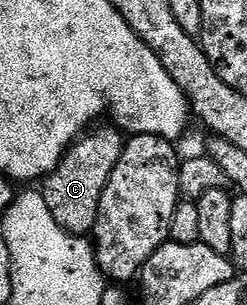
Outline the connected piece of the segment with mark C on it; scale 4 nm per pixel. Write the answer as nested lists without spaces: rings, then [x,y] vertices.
[[[103,126],[92,127],[80,136],[68,148],[63,161],[41,181],[43,197],[49,210],[53,210],[53,218],[57,218],[57,226],[61,226],[73,236],[94,233],[97,210],[101,206],[101,194],[105,194],[105,186],[109,186],[109,178],[123,153],[124,133],[114,126],[99,127]]]

